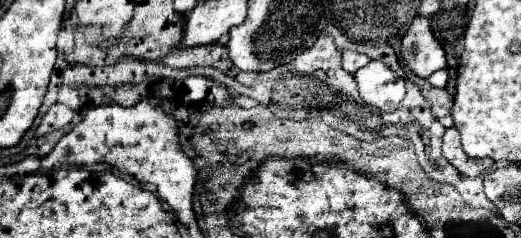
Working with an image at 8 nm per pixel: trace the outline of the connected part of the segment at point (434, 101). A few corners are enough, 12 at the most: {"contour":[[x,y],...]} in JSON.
{"contour":[[434,89],[430,109],[434,117],[452,127],[452,97],[446,89]]}

